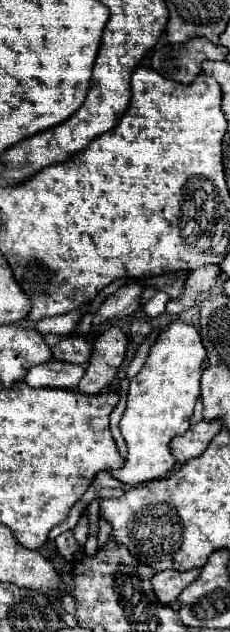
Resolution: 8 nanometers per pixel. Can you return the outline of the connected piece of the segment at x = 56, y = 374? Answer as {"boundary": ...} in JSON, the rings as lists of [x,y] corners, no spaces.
{"boundary":[[[52,361],[46,365],[38,365],[34,369],[30,369],[30,373],[26,375],[26,383],[30,387],[52,387],[52,389],[70,389],[76,391],[78,383],[84,375],[84,367],[82,365],[70,365],[70,363],[62,363],[62,361]]]}

